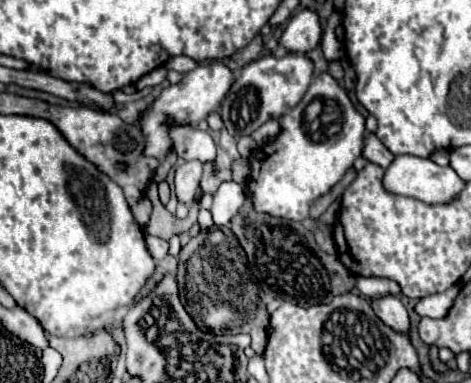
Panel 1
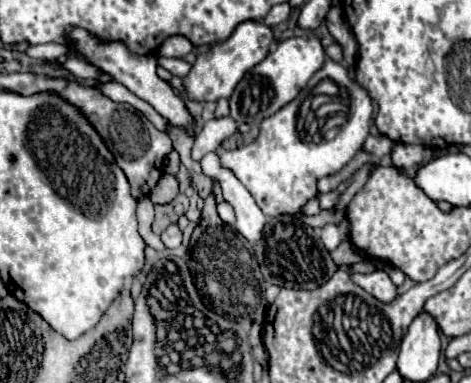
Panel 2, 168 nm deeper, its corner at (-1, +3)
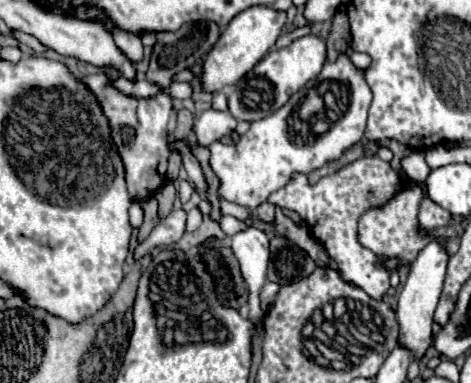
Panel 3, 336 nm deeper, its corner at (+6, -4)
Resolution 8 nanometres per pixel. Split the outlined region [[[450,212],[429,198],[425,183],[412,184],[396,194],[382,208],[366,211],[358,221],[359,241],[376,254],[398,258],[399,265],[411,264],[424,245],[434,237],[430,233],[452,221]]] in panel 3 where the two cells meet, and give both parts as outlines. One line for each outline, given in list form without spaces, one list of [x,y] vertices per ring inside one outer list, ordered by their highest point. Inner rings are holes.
[[[425,183],[419,184],[420,189],[423,192],[423,198],[420,202],[418,212],[418,226],[420,230],[432,233],[434,230],[439,230],[443,226],[448,225],[452,221],[450,212],[445,208],[441,208],[440,205],[434,203],[429,198]]]
[[[417,184],[406,187],[405,190],[396,194],[382,208],[372,208],[366,211],[358,221],[359,241],[364,247],[369,248],[376,254],[398,258],[399,265],[411,264],[433,235],[420,230],[418,226],[418,212],[423,198],[422,189]]]

